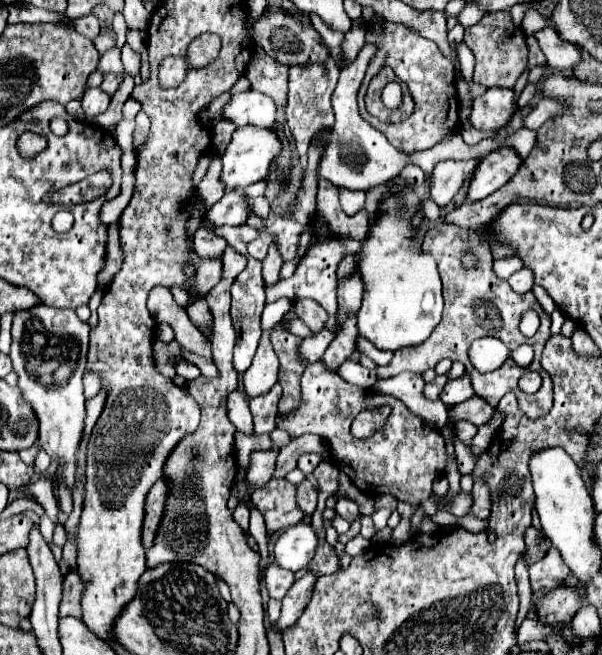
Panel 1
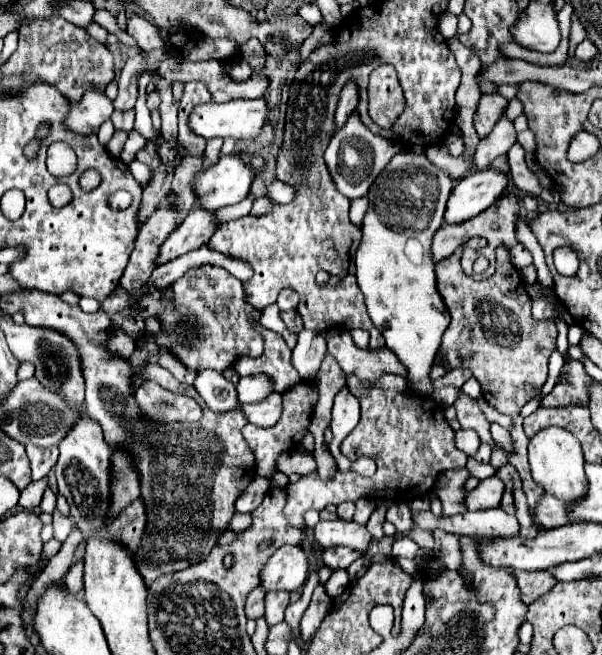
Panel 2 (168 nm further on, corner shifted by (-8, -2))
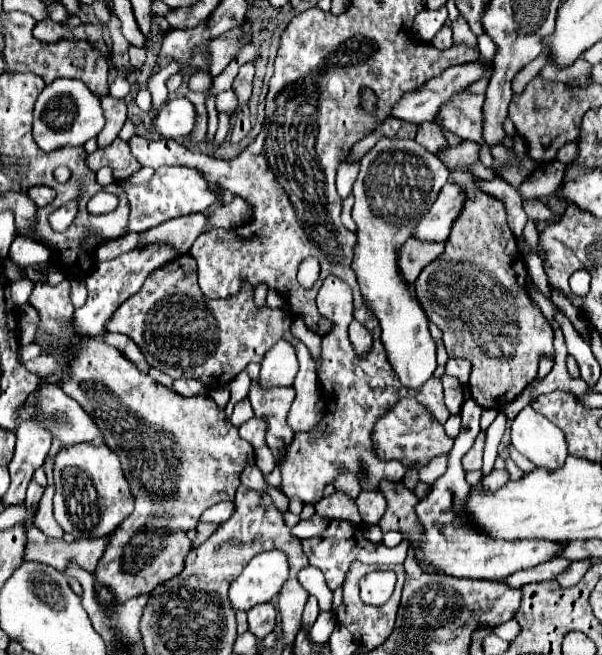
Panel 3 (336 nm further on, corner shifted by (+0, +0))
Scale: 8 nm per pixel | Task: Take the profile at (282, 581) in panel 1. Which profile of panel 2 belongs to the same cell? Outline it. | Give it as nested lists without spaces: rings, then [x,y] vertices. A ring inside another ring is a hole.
[[[275,591],[275,593],[267,593],[265,595],[265,619],[267,619],[269,627],[273,627],[273,625],[283,621],[283,613],[285,613],[287,603],[289,603],[289,595],[287,593]]]

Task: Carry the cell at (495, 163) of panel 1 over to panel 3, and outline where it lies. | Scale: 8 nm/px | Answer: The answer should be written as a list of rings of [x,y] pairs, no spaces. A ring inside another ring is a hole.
[[[453,181],[443,185],[431,211],[419,221],[415,229],[415,237],[425,241],[445,241],[451,233],[451,225],[455,223],[455,217],[463,211],[463,201],[465,201],[465,193],[459,185],[455,185]]]

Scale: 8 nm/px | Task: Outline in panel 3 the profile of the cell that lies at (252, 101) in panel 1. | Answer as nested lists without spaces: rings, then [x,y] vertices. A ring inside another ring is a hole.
[[[173,99],[163,105],[153,119],[153,129],[165,139],[179,139],[191,135],[197,121],[197,109],[189,99]]]

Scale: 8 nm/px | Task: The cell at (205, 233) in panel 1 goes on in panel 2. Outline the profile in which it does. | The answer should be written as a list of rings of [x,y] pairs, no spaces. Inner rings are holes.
[[[201,265],[187,271],[181,279],[169,285],[171,301],[163,301],[165,289],[145,285],[133,295],[131,305],[147,317],[155,317],[161,323],[161,335],[153,341],[175,355],[187,369],[199,373],[203,369],[215,369],[223,373],[233,367],[239,357],[261,357],[263,337],[255,329],[261,311],[243,301],[243,285],[229,271],[217,265]]]

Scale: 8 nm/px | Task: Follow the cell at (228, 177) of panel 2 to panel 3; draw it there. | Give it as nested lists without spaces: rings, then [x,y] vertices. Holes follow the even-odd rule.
[[[181,165],[157,169],[155,175],[143,185],[129,185],[127,181],[119,181],[119,183],[123,185],[131,205],[129,231],[145,231],[173,217],[207,211],[217,201],[217,195],[219,195],[219,187],[213,183],[207,183],[207,179],[199,173],[199,169],[181,167]]]

